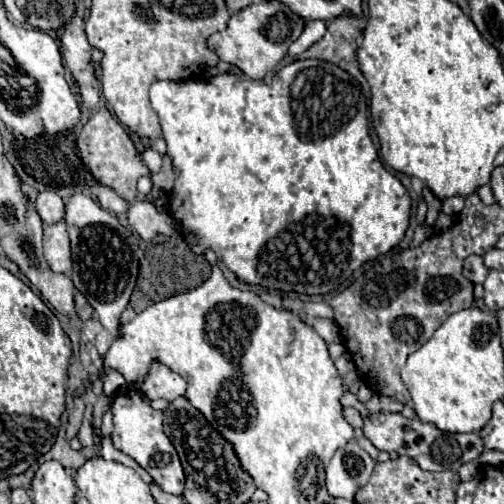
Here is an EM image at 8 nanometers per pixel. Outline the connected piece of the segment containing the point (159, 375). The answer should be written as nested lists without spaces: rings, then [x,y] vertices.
[[[154,360],[150,364],[150,370],[148,370],[148,376],[146,380],[142,382],[140,390],[150,398],[150,400],[156,400],[156,398],[164,398],[164,400],[176,400],[178,396],[184,396],[188,388],[188,382],[172,372],[168,366],[160,364],[158,360]]]

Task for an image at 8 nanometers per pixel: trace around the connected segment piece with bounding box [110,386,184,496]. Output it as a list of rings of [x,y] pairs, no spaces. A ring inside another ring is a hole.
[[[128,386],[124,392],[114,396],[110,410],[114,414],[114,418],[112,418],[114,420],[114,432],[112,432],[114,446],[118,450],[122,450],[124,454],[128,454],[130,458],[134,458],[154,478],[154,482],[164,492],[182,496],[182,492],[184,492],[184,470],[182,470],[182,464],[180,464],[180,458],[178,458],[174,444],[164,434],[162,412],[154,410],[150,406],[150,400],[134,386]]]

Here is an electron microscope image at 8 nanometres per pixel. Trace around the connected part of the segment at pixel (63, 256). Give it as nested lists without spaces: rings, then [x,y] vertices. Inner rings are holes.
[[[64,220],[58,224],[44,226],[44,256],[54,272],[60,272],[60,274],[72,272],[70,240],[68,240]]]

